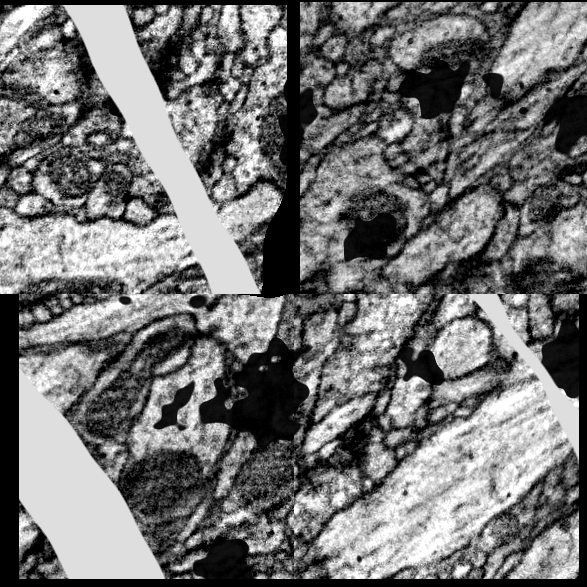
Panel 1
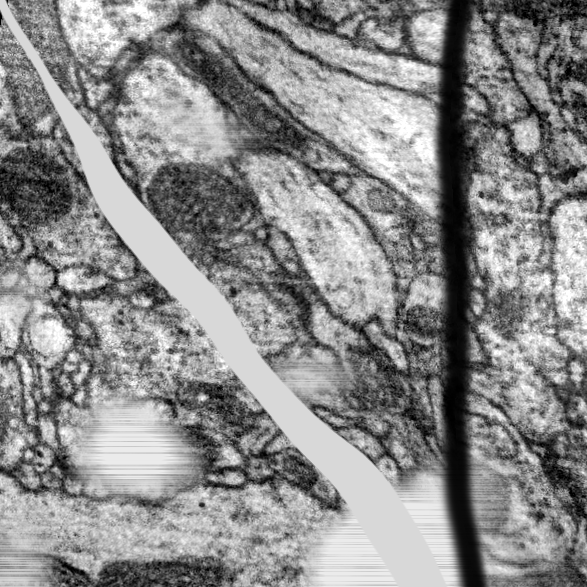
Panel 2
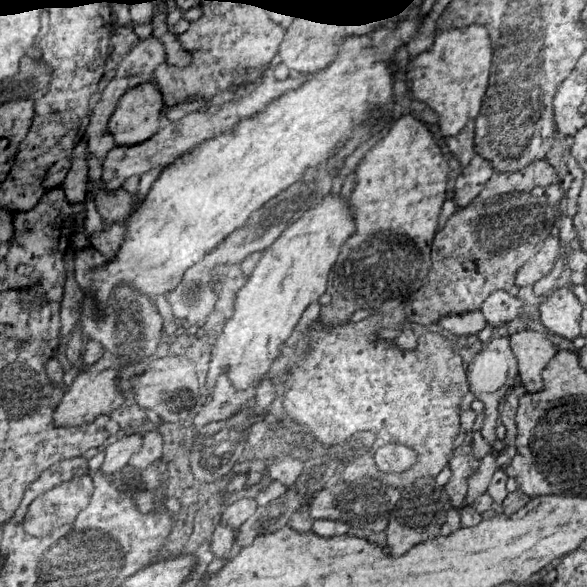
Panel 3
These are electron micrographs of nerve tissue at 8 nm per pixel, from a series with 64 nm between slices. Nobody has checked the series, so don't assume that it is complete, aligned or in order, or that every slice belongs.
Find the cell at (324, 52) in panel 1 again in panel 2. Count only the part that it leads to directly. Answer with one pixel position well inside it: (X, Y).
(476, 302)

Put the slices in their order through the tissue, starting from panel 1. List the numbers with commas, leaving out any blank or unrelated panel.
1, 2, 3

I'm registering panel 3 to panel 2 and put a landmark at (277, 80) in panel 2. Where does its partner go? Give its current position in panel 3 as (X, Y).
(295, 148)

